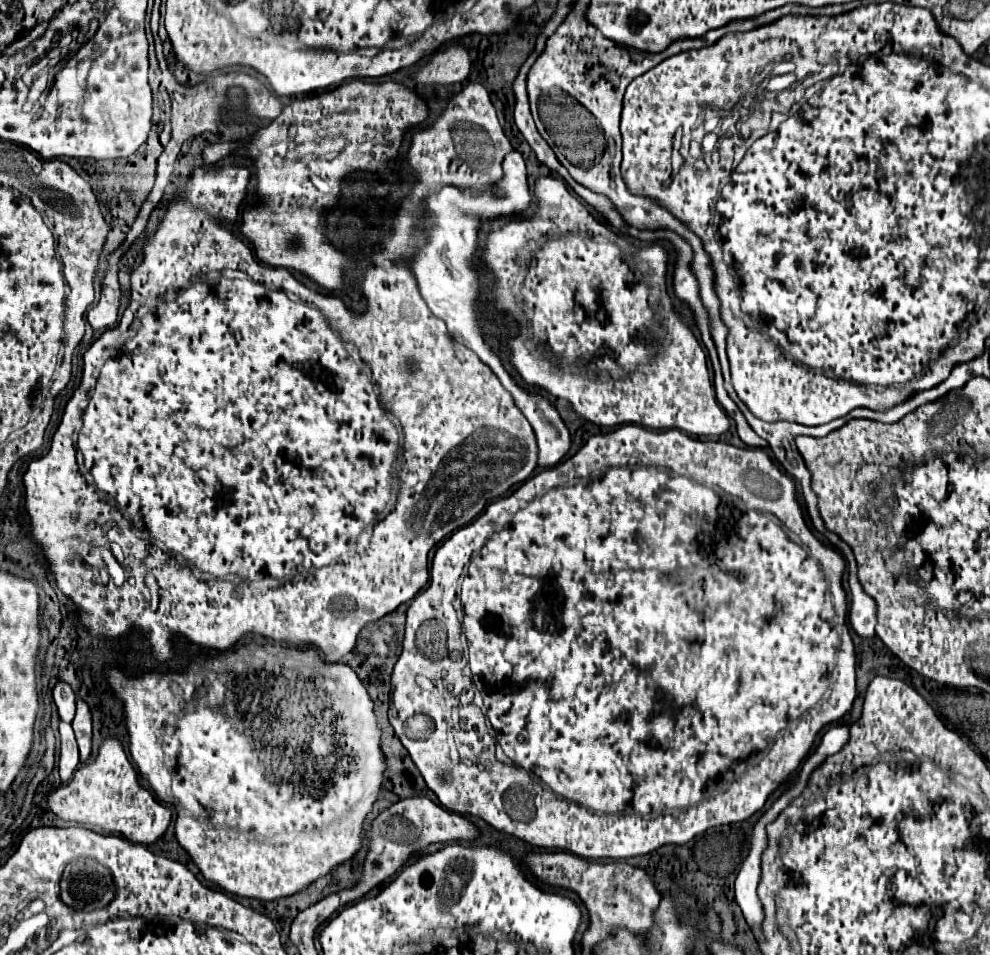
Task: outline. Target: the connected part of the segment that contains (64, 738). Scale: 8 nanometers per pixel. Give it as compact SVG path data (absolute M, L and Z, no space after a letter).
M59 722L59 734L61 734L61 752L59 752L59 774L61 780L67 784L71 780L71 774L75 772L79 764L79 750L75 742L75 734L69 722Z

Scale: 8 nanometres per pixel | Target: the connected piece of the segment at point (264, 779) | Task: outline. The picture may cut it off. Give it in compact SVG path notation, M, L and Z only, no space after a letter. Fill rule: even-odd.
M245 644L229 652L211 654L211 656L199 656L191 662L189 672L185 674L143 674L139 678L125 676L123 670L113 668L107 670L107 680L119 700L125 704L125 722L129 732L129 752L133 756L133 762L137 764L141 776L149 780L149 786L155 790L155 794L177 808L177 822L175 822L175 836L179 844L191 854L193 862L199 866L201 874L219 884L223 890L247 896L247 898L259 898L259 900L275 900L281 896L291 896L299 890L303 890L307 884L315 882L319 876L329 874L333 866L349 860L361 846L363 846L363 820L371 812L373 802L377 800L385 762L383 754L379 750L379 730L375 722L373 702L359 680L359 676L347 666L347 664L325 664L317 650L297 650L297 648L283 648L283 646L257 646L257 644ZM179 680L189 680L195 684L195 692L183 690Z

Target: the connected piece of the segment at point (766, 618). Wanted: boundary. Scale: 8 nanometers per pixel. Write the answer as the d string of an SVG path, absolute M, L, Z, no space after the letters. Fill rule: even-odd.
M621 426L609 434L591 436L573 458L541 470L509 496L491 502L481 516L459 528L437 548L429 584L413 598L407 610L403 652L391 674L393 696L389 722L425 778L425 784L437 794L441 806L463 816L477 816L495 830L517 836L531 846L559 848L587 860L597 860L631 858L649 854L665 844L687 844L693 836L709 828L747 820L761 810L769 794L791 778L819 730L851 710L855 700L855 650L847 628L837 636L837 618L845 624L847 616L845 590L841 588L843 568L841 554L821 544L807 528L795 498L793 478L771 462L761 448L735 448L721 440L697 440L677 430L655 432L641 426ZM773 484L781 488L777 496L773 496ZM825 576L829 578L833 598L829 596ZM461 613L463 624L459 620ZM468 646L473 684L477 684L483 696L487 718L497 732L497 742L513 764L503 764L495 758L495 744L487 732L483 712L473 704L471 678L465 678L461 672L467 664L463 654L467 654ZM439 702L445 704L445 714L439 710ZM419 714L429 716L433 722L407 722ZM753 754L759 756L759 762L741 770L739 762L745 762Z

